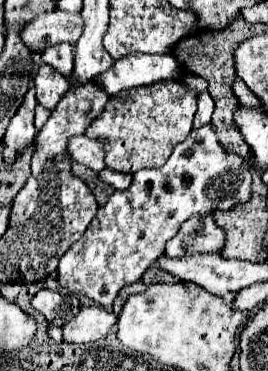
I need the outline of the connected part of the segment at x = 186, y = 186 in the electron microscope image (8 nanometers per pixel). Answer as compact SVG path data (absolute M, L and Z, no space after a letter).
M211 124L191 130L189 136L175 146L169 160L159 168L139 170L133 174L133 186L127 192L117 190L105 206L97 210L97 216L85 230L79 242L75 242L67 254L59 260L57 280L59 286L71 294L85 294L101 306L111 306L119 290L127 284L137 282L143 272L165 252L167 240L171 240L181 224L193 214L211 214L217 210L231 210L237 204L245 204L251 198L251 170L249 162L233 152L225 152Z

